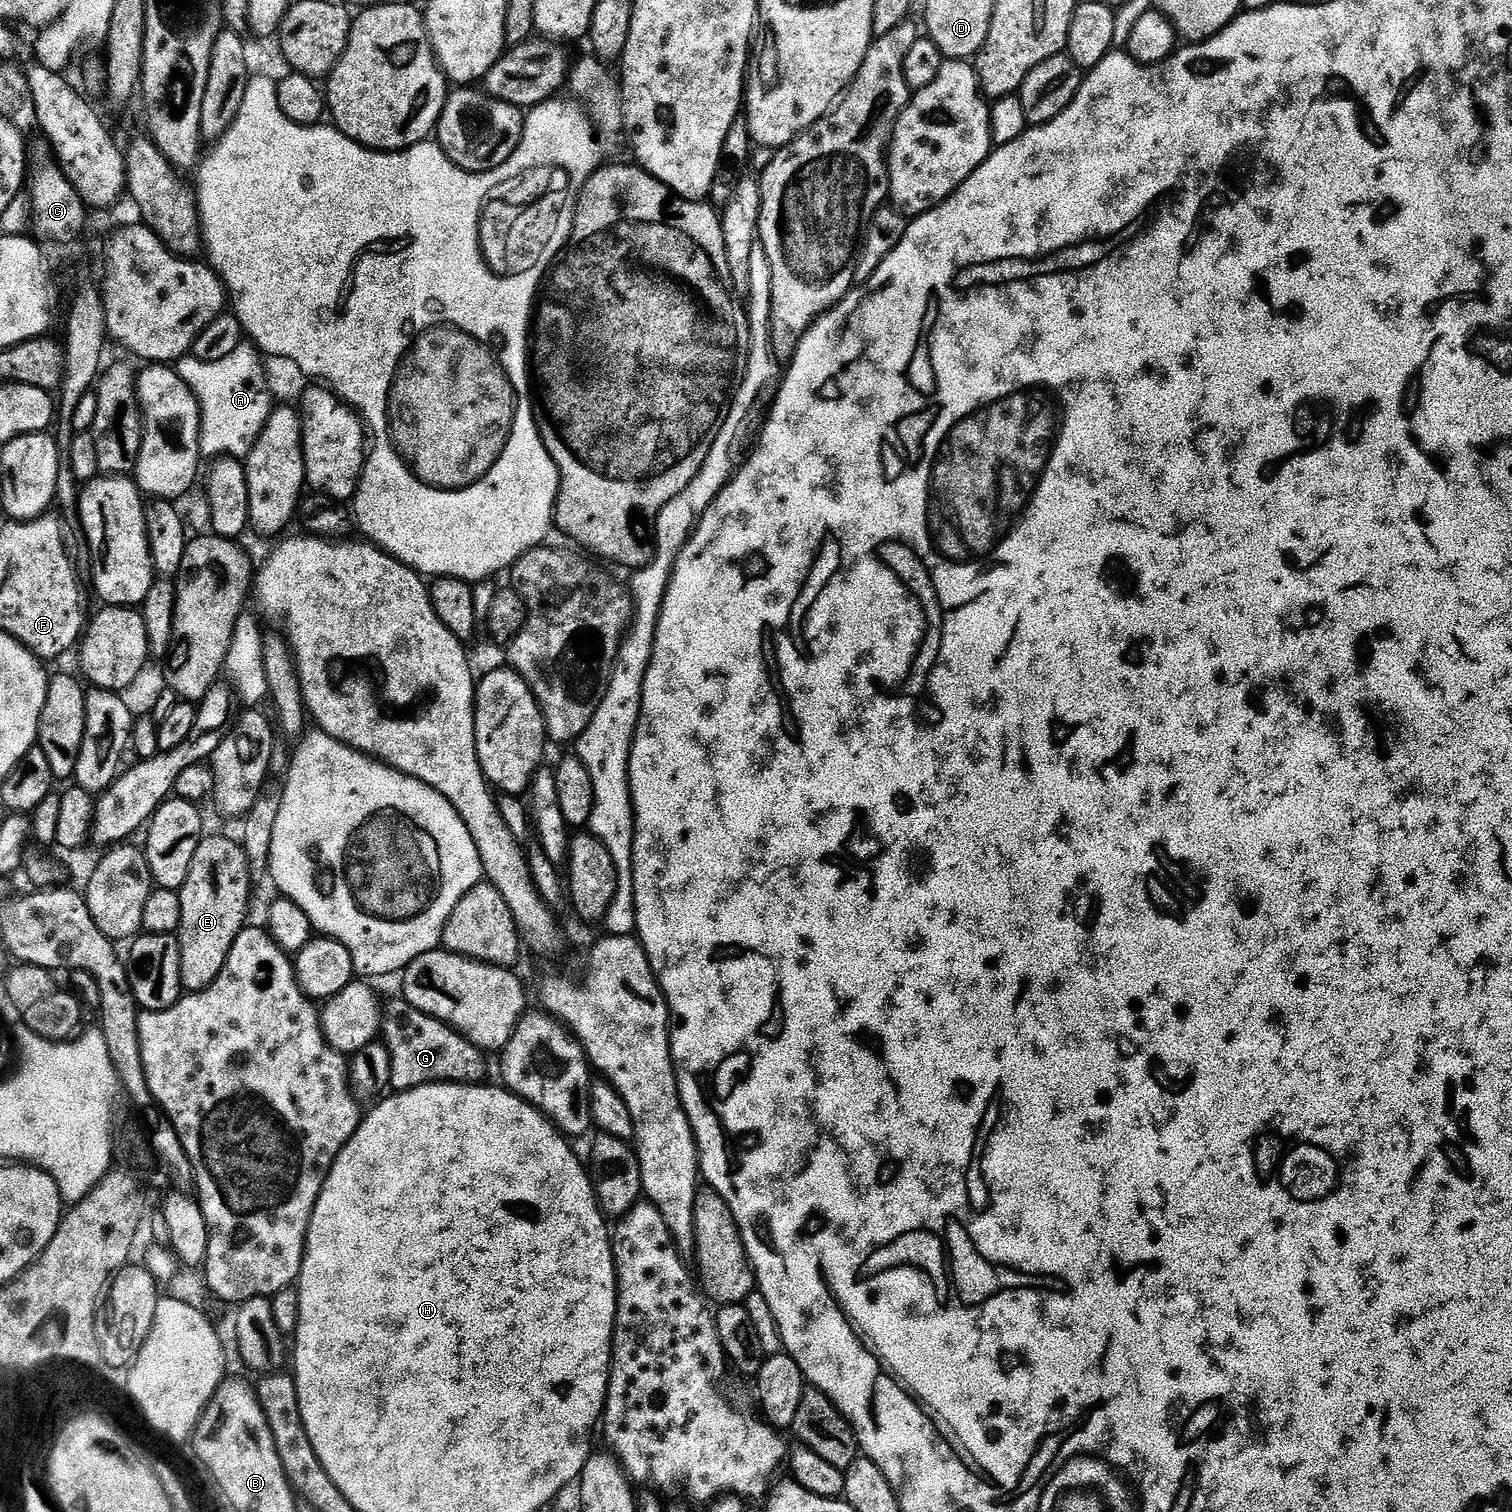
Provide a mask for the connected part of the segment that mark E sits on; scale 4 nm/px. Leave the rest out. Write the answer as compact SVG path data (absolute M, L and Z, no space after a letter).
M208 834L196 845L196 853L188 867L188 877L185 878L184 884L178 889L180 894L180 905L182 906L182 918L180 919L180 931L178 933L180 953L182 954L182 980L185 989L187 989L189 993L201 992L209 988L218 978L218 974L222 974L222 970L230 962L228 958L230 950L234 946L234 942L238 938L240 931L249 923L248 907L252 904L252 866L254 866L253 861L249 859L247 850L239 839L231 840L228 836L211 836L211 834Z

